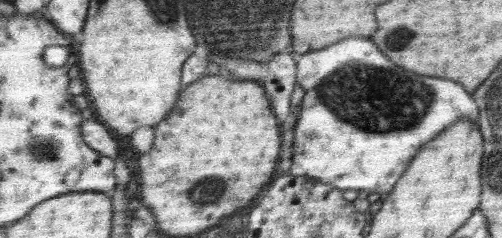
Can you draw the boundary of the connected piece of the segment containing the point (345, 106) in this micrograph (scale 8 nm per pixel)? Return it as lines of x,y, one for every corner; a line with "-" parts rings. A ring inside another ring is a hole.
350,37
322,51
312,51
296,56
295,82
304,89
298,125
292,145
290,175
305,176
345,189
368,191
369,194
388,193
420,151
424,143
432,142
458,119
478,119
478,107
466,89
450,79
436,79
406,71
392,63
378,51
378,47
366,37
-
370,97
372,97
372,133
370,133

